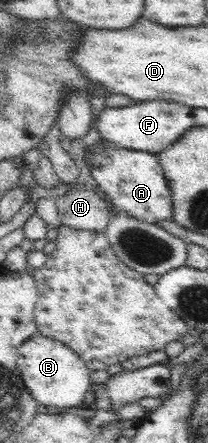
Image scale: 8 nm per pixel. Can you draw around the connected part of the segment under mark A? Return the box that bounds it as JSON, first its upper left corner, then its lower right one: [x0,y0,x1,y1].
[85,141,172,225]

